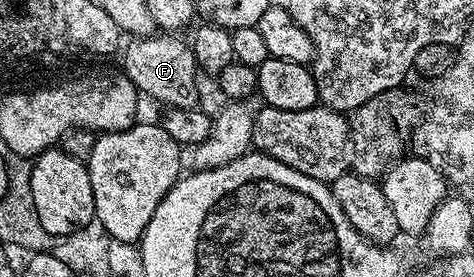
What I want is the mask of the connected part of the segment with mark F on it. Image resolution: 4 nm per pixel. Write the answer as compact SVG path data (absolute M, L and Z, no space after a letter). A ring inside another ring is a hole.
M154 33L137 37L125 51L125 67L123 73L132 81L142 96L154 99L157 103L165 103L171 107L197 107L197 75L199 68L193 57L193 48L188 42L173 39L169 33Z

